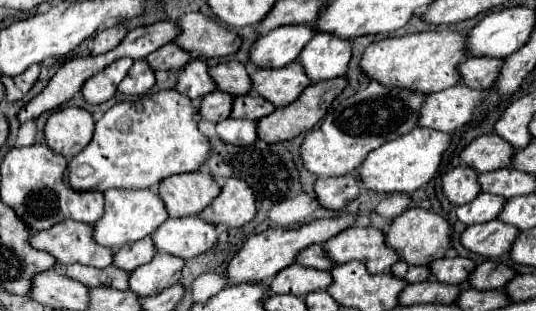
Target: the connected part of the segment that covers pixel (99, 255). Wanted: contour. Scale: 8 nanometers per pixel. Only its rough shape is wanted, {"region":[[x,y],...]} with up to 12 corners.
{"region":[[64,221],[30,235],[58,265],[108,267],[112,249],[88,223]]}

